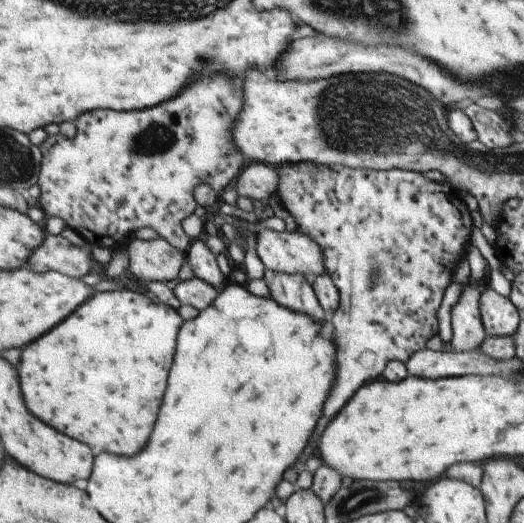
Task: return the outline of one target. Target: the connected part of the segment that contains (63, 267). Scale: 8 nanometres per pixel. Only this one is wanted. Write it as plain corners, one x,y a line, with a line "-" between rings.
46,233
43,242
31,252
25,265
38,273
55,271
78,279
92,267
91,248
92,245
84,241
82,245
73,246
61,234
53,236

